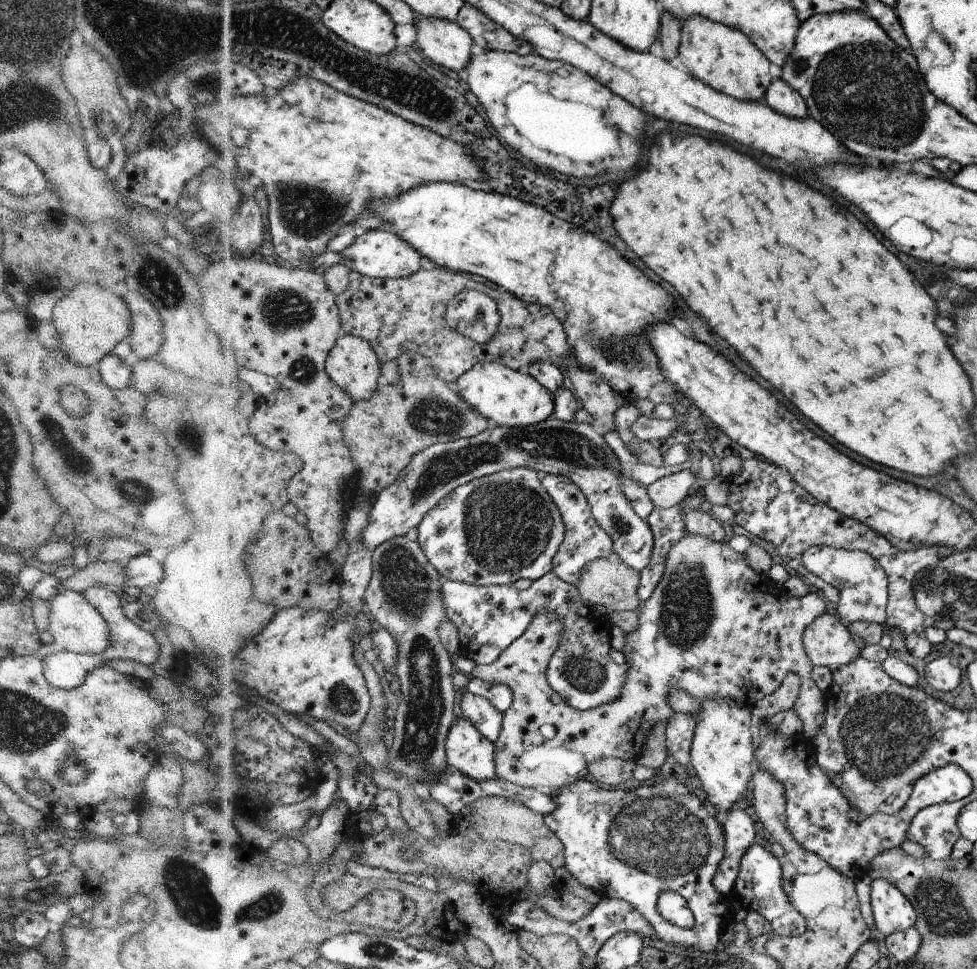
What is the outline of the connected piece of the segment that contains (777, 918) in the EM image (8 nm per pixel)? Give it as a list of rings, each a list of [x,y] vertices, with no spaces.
[[[754,843],[741,858],[738,878],[736,878],[733,890],[743,898],[749,911],[761,914],[766,922],[772,926],[773,934],[782,936],[796,936],[806,932],[807,922],[804,915],[792,906],[788,895],[783,889],[782,869],[778,860],[768,848]]]

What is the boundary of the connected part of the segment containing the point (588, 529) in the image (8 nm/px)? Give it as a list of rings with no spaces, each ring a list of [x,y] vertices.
[[[545,473],[542,476],[542,484],[548,491],[550,498],[556,503],[558,510],[561,511],[561,517],[565,523],[565,540],[554,558],[552,571],[558,575],[558,578],[565,579],[567,583],[573,583],[574,586],[577,586],[582,570],[590,562],[613,554],[613,540],[596,523],[585,494],[576,483],[564,475]]]

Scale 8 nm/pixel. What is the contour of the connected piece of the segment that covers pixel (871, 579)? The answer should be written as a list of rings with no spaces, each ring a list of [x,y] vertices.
[[[813,546],[805,552],[802,560],[809,571],[838,590],[837,613],[848,624],[864,621],[882,625],[887,620],[889,582],[885,570],[867,552]]]

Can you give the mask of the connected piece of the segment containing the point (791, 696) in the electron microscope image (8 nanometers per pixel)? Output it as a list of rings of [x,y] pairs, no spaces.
[[[794,673],[786,676],[780,688],[768,697],[758,701],[752,708],[752,722],[760,726],[764,720],[772,718],[775,714],[790,710],[795,705],[801,687],[801,678]]]

